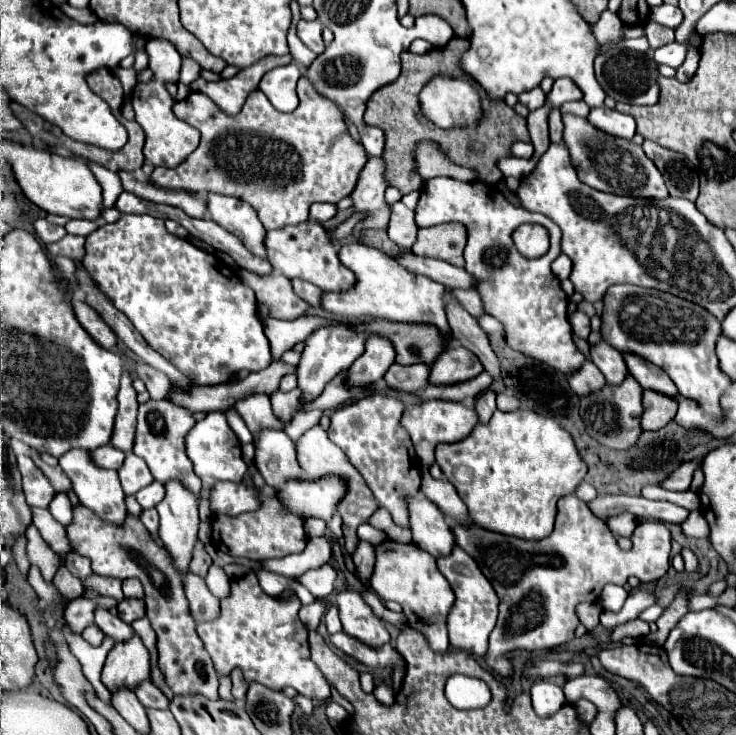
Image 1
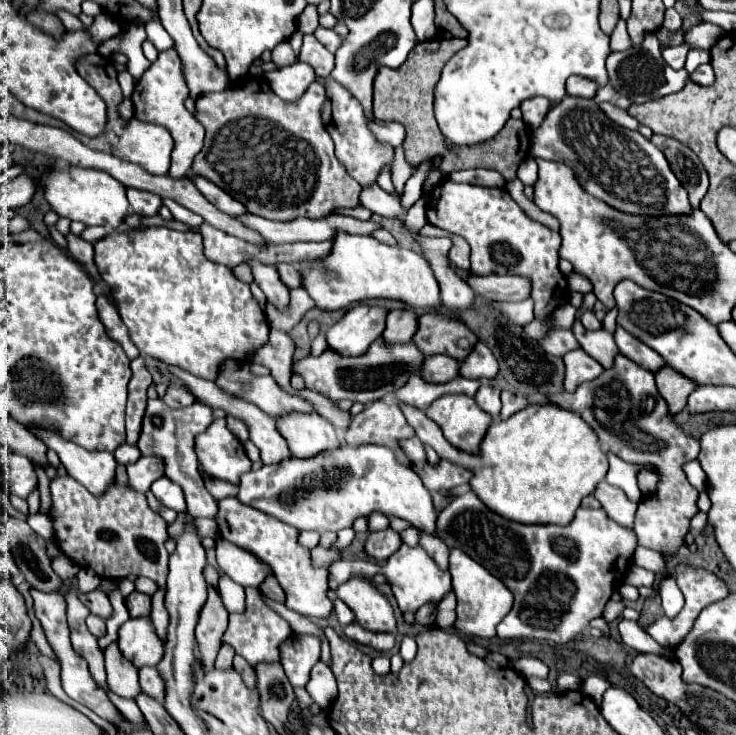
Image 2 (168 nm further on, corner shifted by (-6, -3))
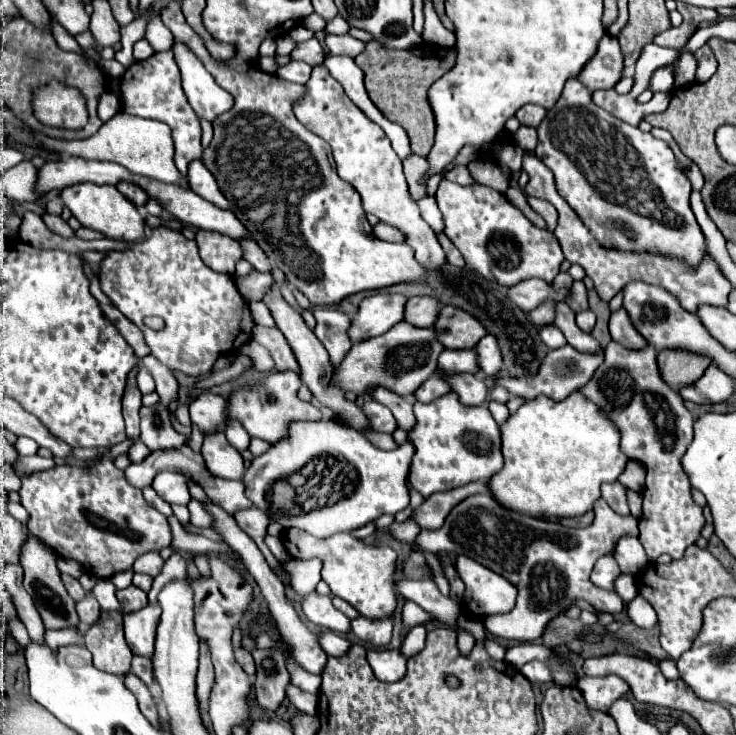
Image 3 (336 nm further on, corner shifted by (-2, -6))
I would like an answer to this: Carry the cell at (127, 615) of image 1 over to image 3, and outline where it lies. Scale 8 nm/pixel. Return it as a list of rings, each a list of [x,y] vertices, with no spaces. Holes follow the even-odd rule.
[[[135,585],[117,591],[117,599],[119,599],[119,603],[121,603],[123,613],[139,611],[139,609],[143,609],[143,607],[147,605],[147,593],[141,591],[141,589],[135,587]]]

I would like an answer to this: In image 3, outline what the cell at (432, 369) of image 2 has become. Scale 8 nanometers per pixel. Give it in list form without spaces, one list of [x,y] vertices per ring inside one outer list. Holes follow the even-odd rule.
[[[445,349],[439,355],[439,367],[449,373],[479,373],[481,369],[475,349],[463,349],[463,351]]]

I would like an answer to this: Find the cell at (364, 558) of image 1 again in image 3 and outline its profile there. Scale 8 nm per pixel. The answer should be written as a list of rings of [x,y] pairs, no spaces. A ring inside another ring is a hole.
[[[413,517],[405,519],[403,523],[393,523],[389,529],[391,529],[391,535],[393,535],[397,541],[401,541],[401,543],[411,543],[411,541],[415,541],[415,537],[417,537],[419,531],[421,531],[421,527],[417,525],[417,521],[415,521]]]

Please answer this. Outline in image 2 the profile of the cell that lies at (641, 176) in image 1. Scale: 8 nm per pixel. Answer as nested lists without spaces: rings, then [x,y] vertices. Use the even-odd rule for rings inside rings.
[[[567,96],[557,102],[533,132],[531,156],[567,164],[589,194],[621,212],[643,216],[691,212],[687,192],[671,172],[663,152],[639,132],[619,128],[593,100]]]

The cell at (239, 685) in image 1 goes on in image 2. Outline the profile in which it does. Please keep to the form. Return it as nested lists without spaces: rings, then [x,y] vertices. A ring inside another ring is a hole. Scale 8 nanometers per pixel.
[[[235,656],[233,666],[235,666],[235,670],[241,674],[245,686],[247,686],[247,688],[255,688],[255,670],[253,670],[241,656]]]

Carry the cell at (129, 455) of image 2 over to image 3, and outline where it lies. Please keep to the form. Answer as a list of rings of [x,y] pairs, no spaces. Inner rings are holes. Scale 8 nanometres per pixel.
[[[137,439],[137,441],[131,445],[131,449],[129,449],[129,457],[131,457],[131,461],[133,461],[133,463],[143,461],[149,453],[151,453],[151,451],[149,451],[149,447],[147,447],[141,439]]]

